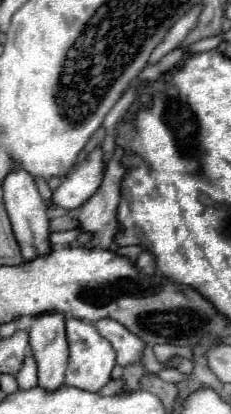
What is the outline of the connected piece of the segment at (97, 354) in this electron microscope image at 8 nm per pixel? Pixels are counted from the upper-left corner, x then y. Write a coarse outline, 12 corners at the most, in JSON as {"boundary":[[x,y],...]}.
{"boundary":[[67,320],[67,386],[99,392],[115,350],[93,324]]}

